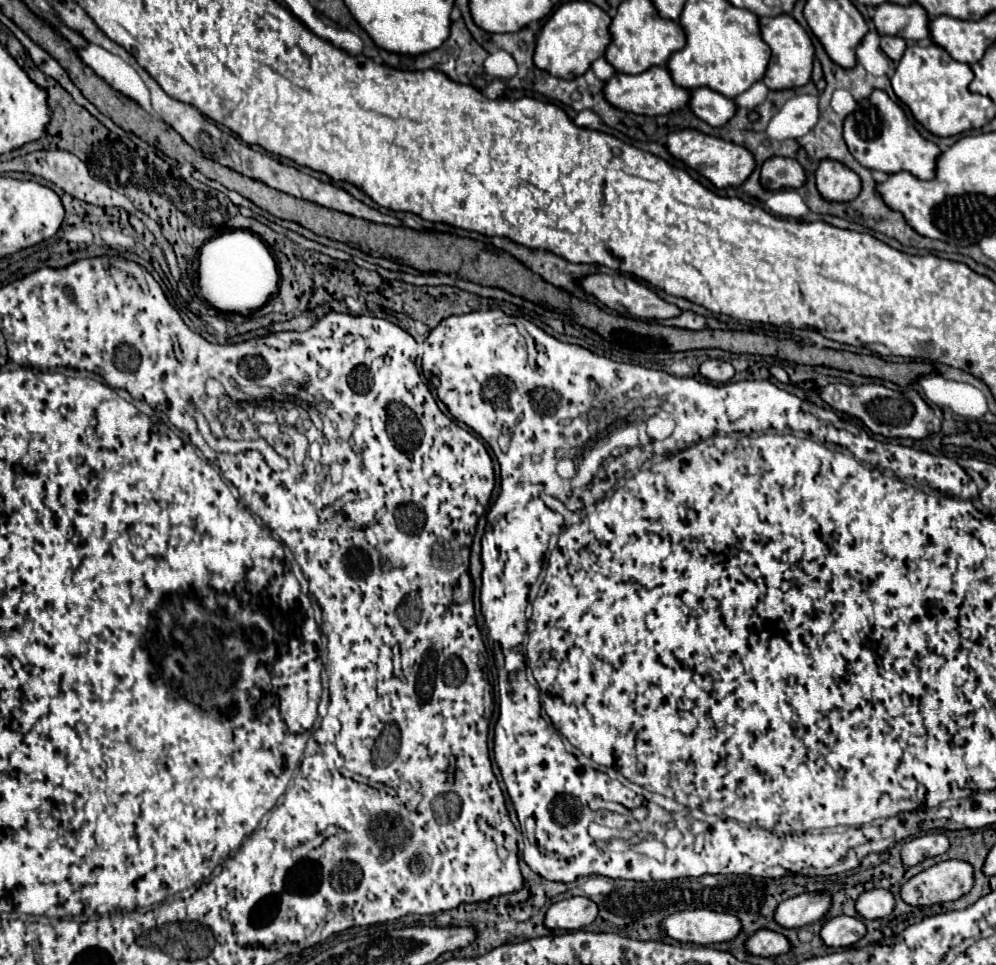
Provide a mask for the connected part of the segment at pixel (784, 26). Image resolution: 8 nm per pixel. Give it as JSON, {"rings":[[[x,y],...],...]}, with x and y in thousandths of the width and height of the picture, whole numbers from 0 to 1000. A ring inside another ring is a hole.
{"rings":[[[793,15],[763,19],[763,31],[765,31],[765,41],[775,52],[775,60],[765,85],[773,93],[789,93],[789,91],[801,91],[811,87],[817,68],[817,46],[813,41],[813,35]]]}

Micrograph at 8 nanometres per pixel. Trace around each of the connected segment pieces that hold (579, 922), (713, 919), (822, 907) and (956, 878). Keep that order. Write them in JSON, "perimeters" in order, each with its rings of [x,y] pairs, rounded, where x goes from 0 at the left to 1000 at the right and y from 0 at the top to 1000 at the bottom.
{"perimeters":[[[[576,928],[556,935],[546,949],[546,960],[550,964],[582,964],[590,960],[598,947],[600,939],[594,933]]],[[[685,943],[669,949],[663,960],[673,972],[691,978],[717,978],[735,974],[743,966],[743,953],[735,947],[723,947],[717,943]]],[[[809,924],[783,935],[779,941],[777,953],[789,964],[805,962],[809,958],[825,953],[831,941],[833,941],[833,928],[823,924],[815,924],[815,926]]],[[[952,891],[916,908],[906,916],[904,928],[916,939],[936,939],[972,926],[976,916],[976,897],[966,891]]]]}

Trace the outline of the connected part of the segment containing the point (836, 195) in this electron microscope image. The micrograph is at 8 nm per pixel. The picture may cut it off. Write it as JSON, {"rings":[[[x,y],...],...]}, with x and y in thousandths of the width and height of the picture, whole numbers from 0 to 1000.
{"rings":[[[825,166],[819,176],[821,199],[833,209],[851,209],[863,201],[863,184],[841,166]]]}

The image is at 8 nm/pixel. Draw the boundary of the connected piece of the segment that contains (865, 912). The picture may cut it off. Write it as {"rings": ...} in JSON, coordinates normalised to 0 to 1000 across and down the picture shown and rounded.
{"rings":[[[871,922],[859,933],[859,943],[869,953],[888,951],[898,943],[898,928],[892,922]]]}

